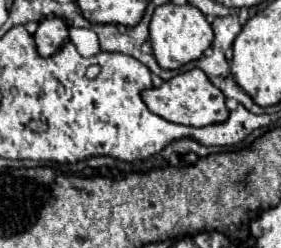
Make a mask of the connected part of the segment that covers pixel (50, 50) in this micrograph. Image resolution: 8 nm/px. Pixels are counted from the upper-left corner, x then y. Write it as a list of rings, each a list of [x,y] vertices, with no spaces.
[[[45,17],[33,33],[33,39],[37,43],[39,55],[51,57],[69,39],[69,31],[59,17]]]

